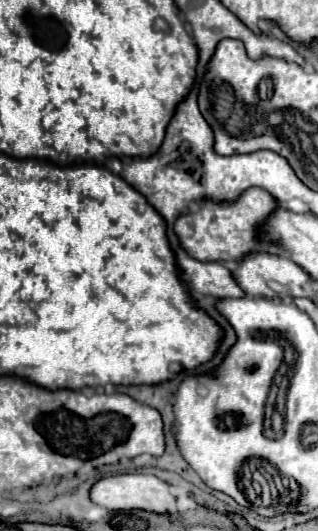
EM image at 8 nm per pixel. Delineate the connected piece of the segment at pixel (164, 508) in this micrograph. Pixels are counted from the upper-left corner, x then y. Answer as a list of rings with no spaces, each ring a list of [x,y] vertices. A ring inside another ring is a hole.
[[[115,474],[115,476],[105,476],[101,480],[97,480],[91,486],[89,492],[91,502],[107,508],[107,510],[133,510],[133,508],[141,508],[141,510],[151,510],[157,514],[175,514],[175,498],[169,492],[169,486],[149,474]]]

